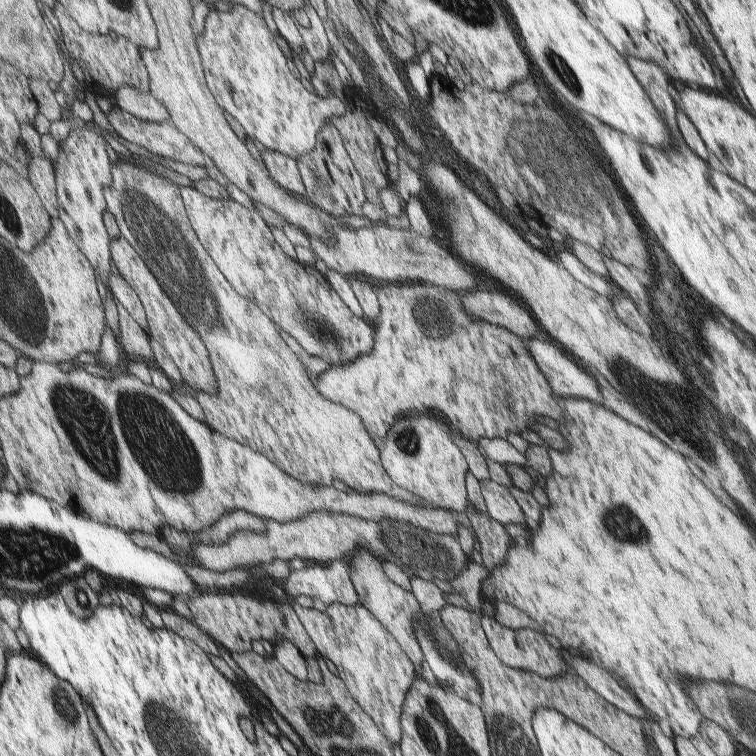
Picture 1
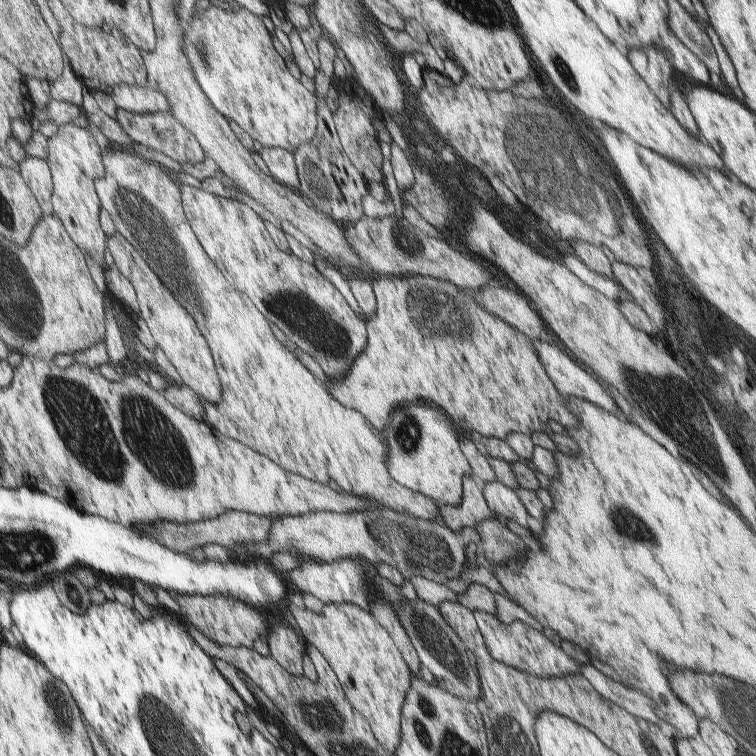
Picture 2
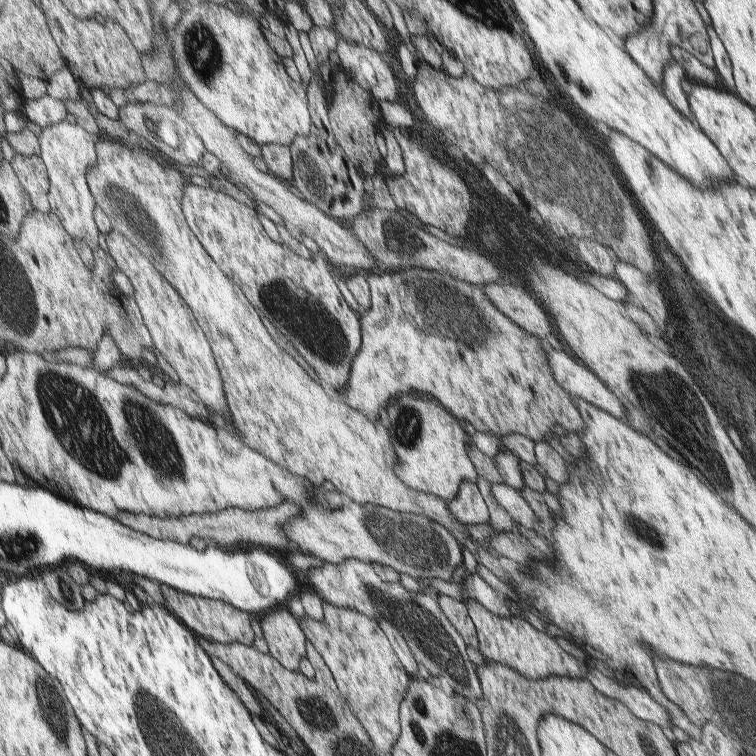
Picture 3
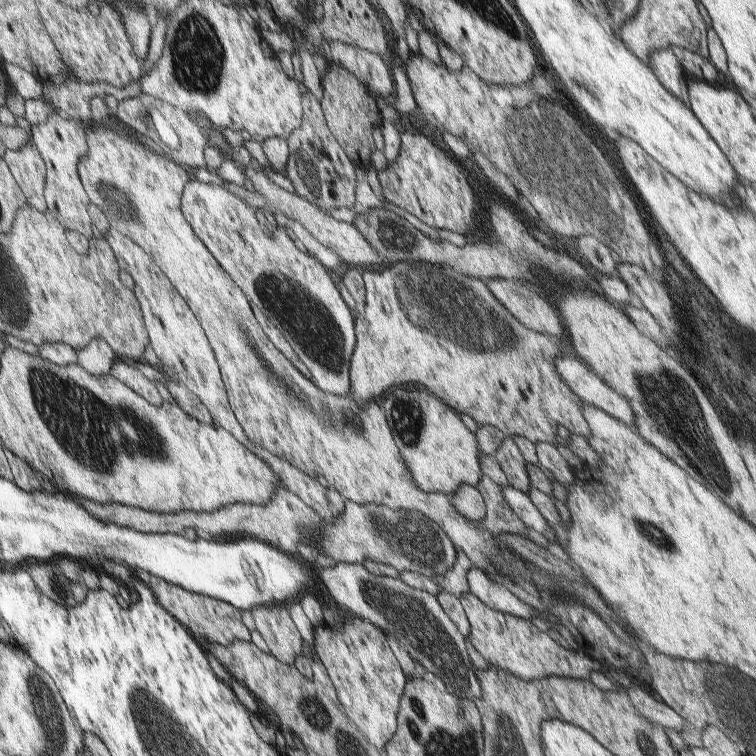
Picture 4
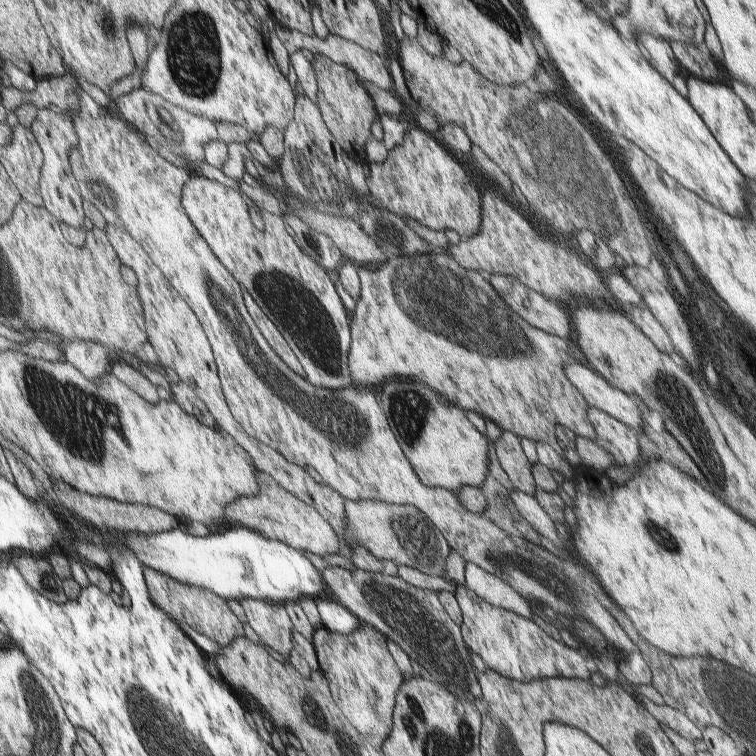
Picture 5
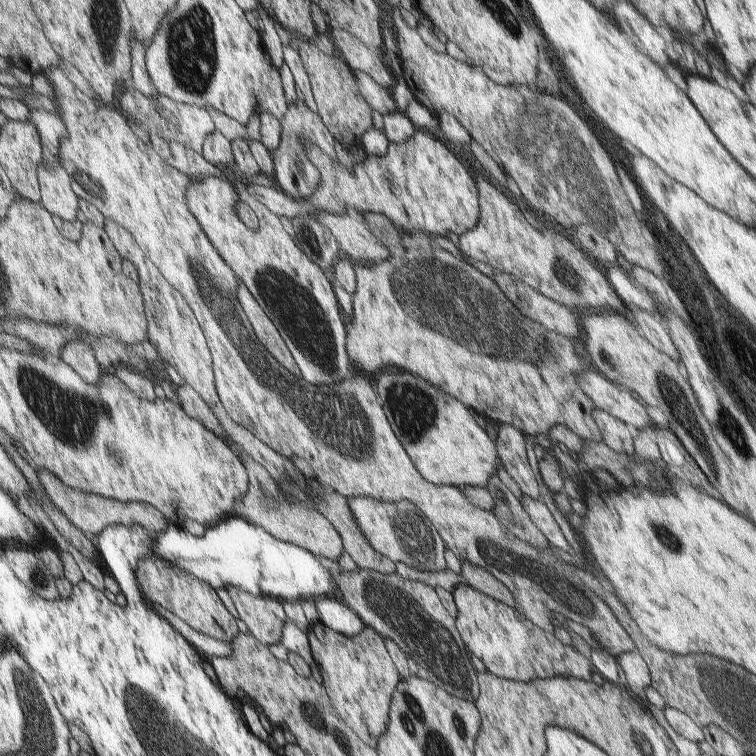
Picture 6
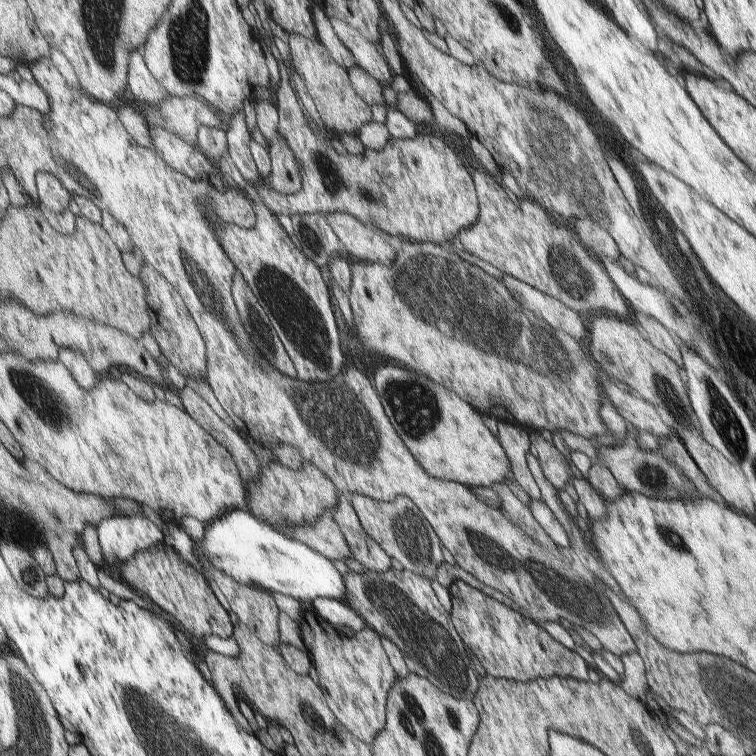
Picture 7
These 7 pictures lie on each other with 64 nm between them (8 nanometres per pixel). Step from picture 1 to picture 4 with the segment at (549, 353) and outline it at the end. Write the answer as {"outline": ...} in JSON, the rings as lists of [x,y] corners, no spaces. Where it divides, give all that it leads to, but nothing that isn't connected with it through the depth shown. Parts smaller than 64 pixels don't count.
{"outline":[[[562,355],[557,358],[557,373],[561,381],[581,398],[583,404],[594,405],[628,426],[636,428],[635,415],[626,398],[619,395],[584,361]]]}

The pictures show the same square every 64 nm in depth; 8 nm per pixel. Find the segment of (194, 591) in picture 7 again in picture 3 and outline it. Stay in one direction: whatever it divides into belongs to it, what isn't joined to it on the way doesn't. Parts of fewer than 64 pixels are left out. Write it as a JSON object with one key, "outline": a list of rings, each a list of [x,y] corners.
{"outline":[[[160,584],[160,586],[166,598],[168,610],[174,612],[197,636],[206,637],[224,644],[232,642],[242,642],[246,646],[254,644],[256,636],[252,629],[252,618],[249,612],[243,611],[222,599],[211,599],[185,593],[168,585]]]}

